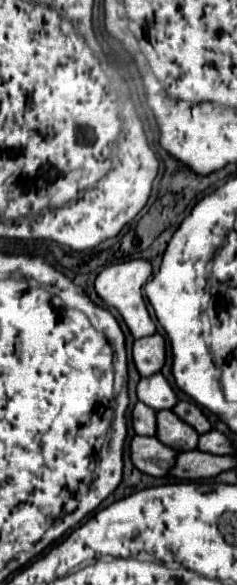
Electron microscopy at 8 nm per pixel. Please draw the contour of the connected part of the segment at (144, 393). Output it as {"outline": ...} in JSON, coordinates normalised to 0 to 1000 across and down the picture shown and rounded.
{"outline":[[[675,636],[591,646],[591,653],[574,660],[574,677],[591,687],[608,687],[616,694],[633,694],[658,704],[717,701],[743,691],[743,674]]]}

